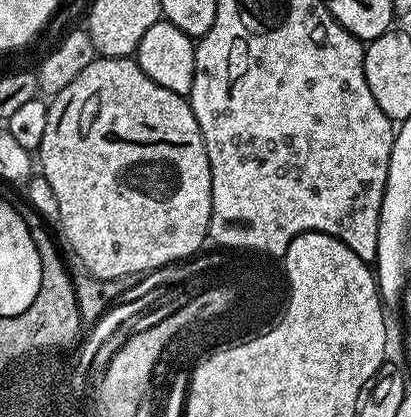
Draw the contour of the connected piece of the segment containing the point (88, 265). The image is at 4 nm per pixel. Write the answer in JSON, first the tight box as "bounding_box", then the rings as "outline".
{"bounding_box":[38,56,212,281],"outline":[[[97,56],[61,93],[51,98],[46,115],[46,131],[42,134],[42,143],[38,150],[38,169],[54,190],[54,199],[58,199],[60,212],[59,228],[64,228],[64,237],[72,244],[74,252],[80,256],[85,270],[98,279],[118,281],[129,279],[135,273],[147,275],[153,270],[173,262],[197,256],[205,248],[204,241],[209,240],[208,224],[212,214],[212,176],[210,175],[210,159],[206,155],[206,143],[202,143],[202,131],[198,127],[198,119],[194,119],[191,104],[181,94],[166,91],[166,87],[158,87],[146,71],[132,57]]]}

